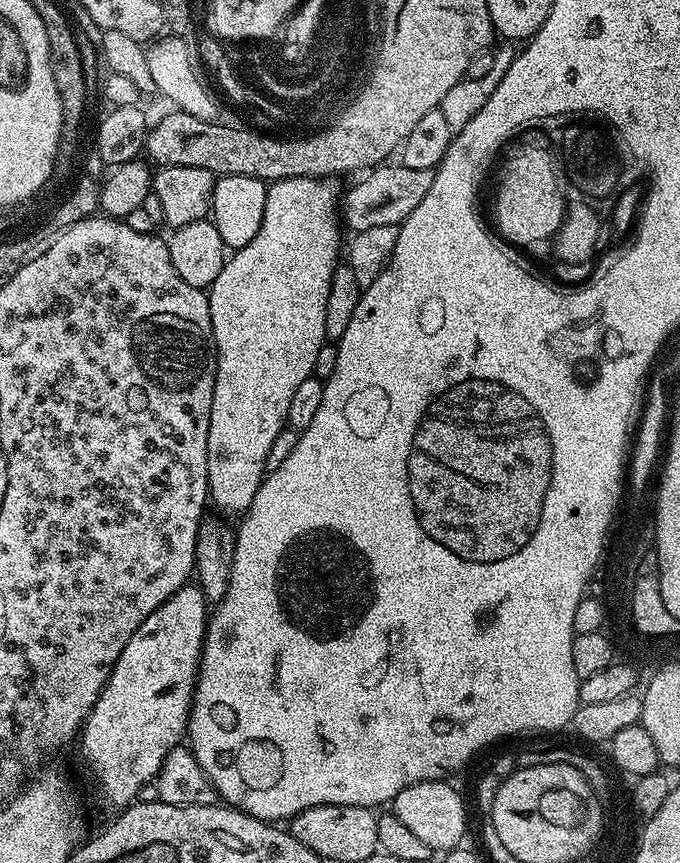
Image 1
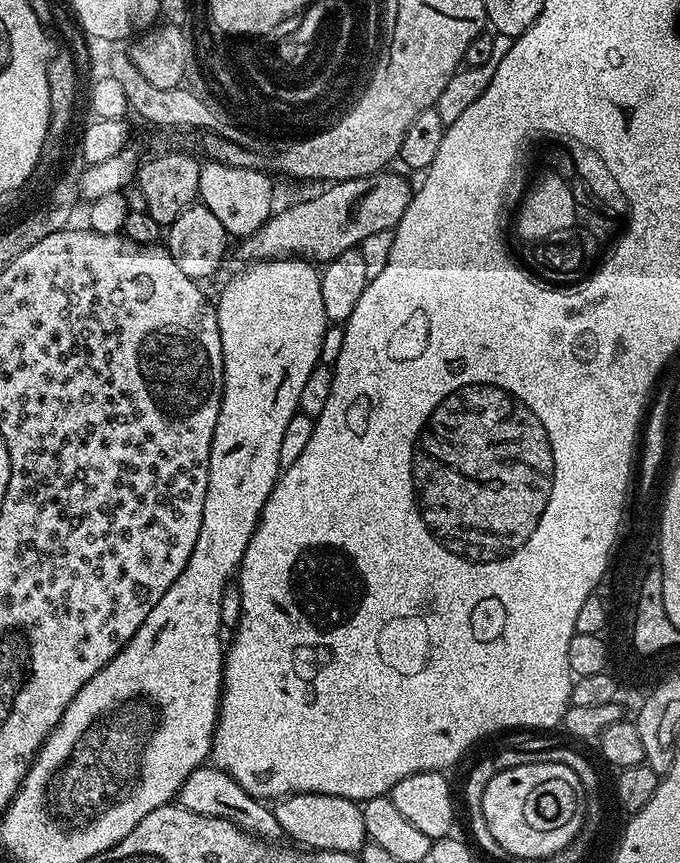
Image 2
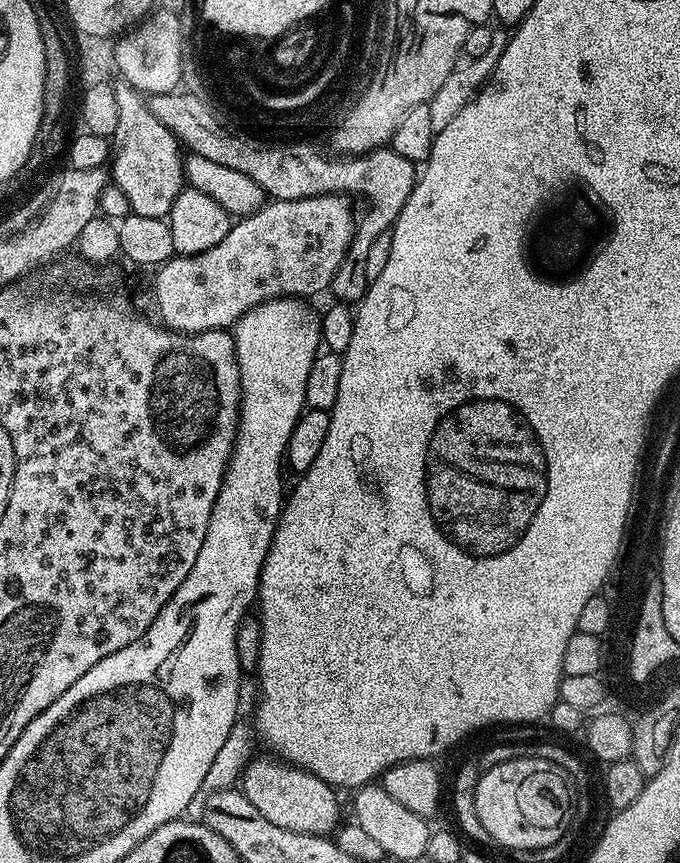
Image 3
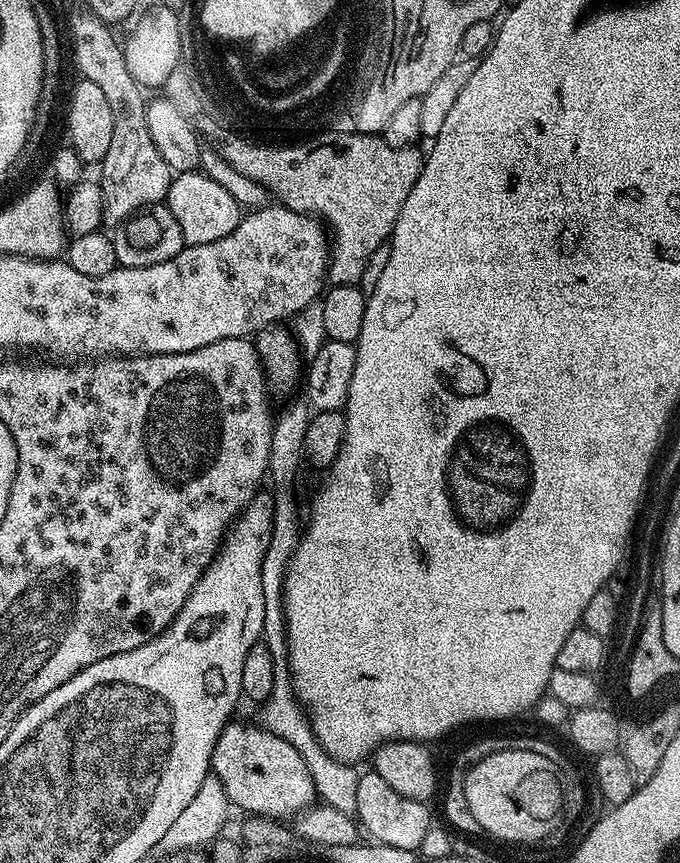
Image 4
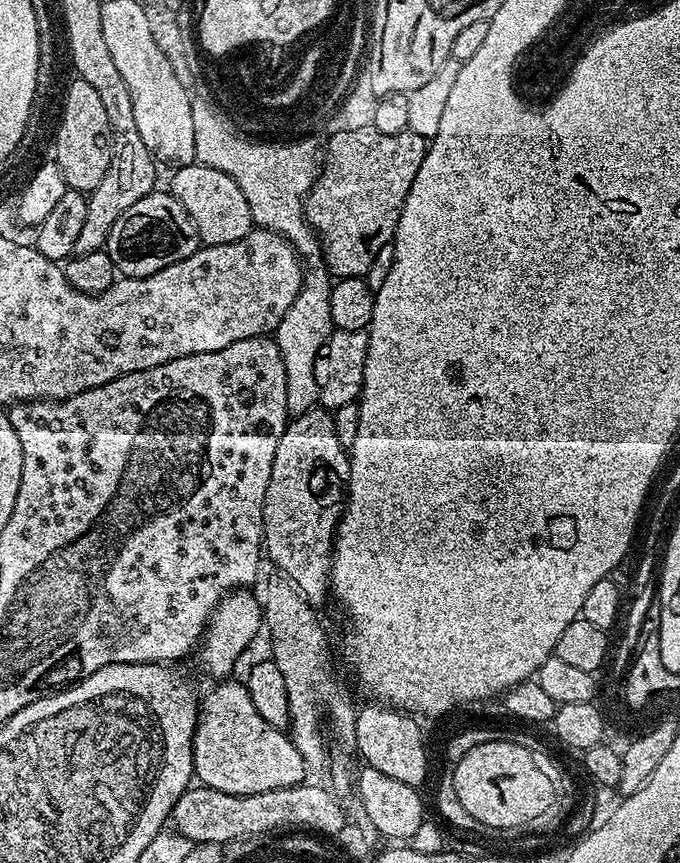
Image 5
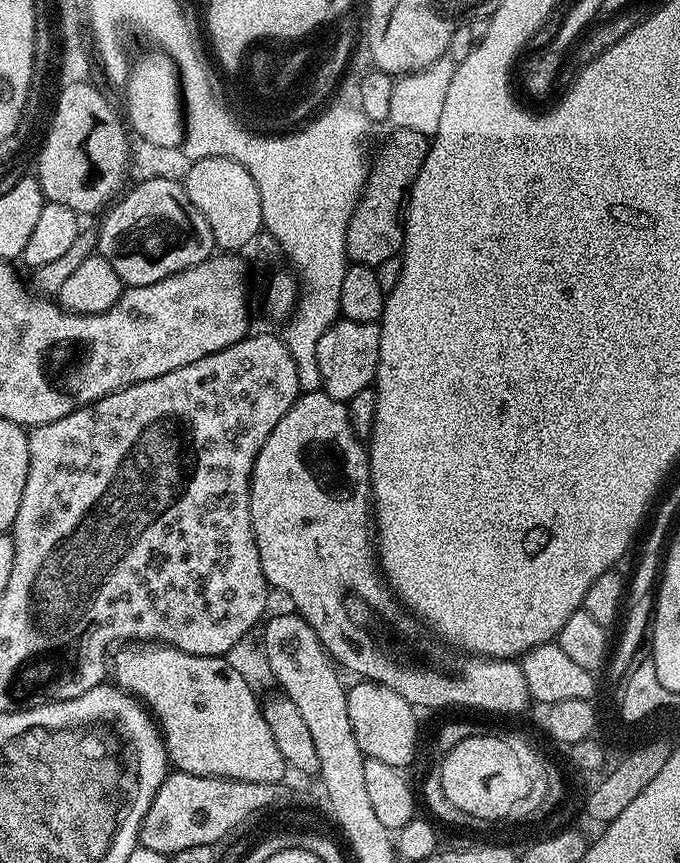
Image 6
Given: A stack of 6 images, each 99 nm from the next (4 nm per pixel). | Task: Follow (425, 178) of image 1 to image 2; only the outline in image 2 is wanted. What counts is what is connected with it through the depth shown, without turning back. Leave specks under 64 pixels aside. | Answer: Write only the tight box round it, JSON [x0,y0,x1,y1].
[239,171,414,262]

